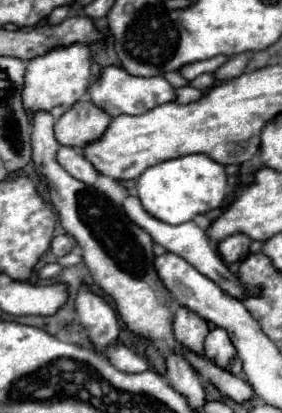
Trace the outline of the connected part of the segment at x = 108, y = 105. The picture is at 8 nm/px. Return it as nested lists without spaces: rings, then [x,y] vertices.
[[[109,66],[101,72],[101,76],[89,86],[91,100],[103,108],[109,116],[119,116],[119,114],[143,114],[159,104],[173,102],[175,100],[175,88],[163,78],[163,76],[153,76],[153,78],[141,78],[141,76],[131,76],[123,68]]]

